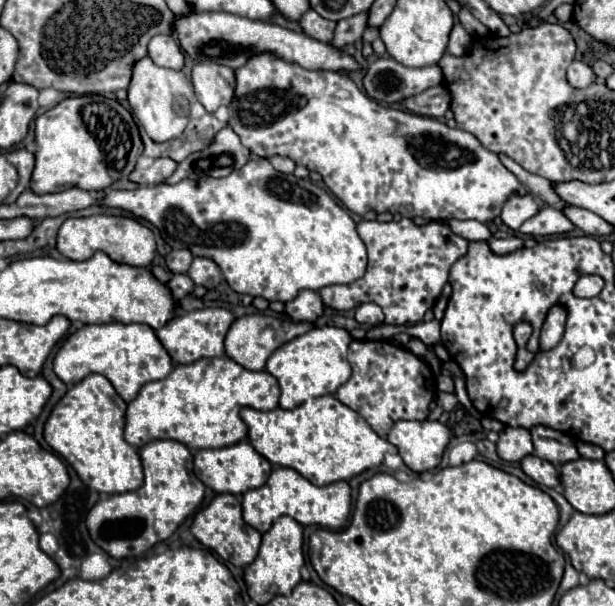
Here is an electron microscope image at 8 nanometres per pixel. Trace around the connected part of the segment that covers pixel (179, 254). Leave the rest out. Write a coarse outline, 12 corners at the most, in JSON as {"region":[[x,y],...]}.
{"region":[[187,249],[171,251],[167,267],[171,273],[187,273],[193,261]]}

